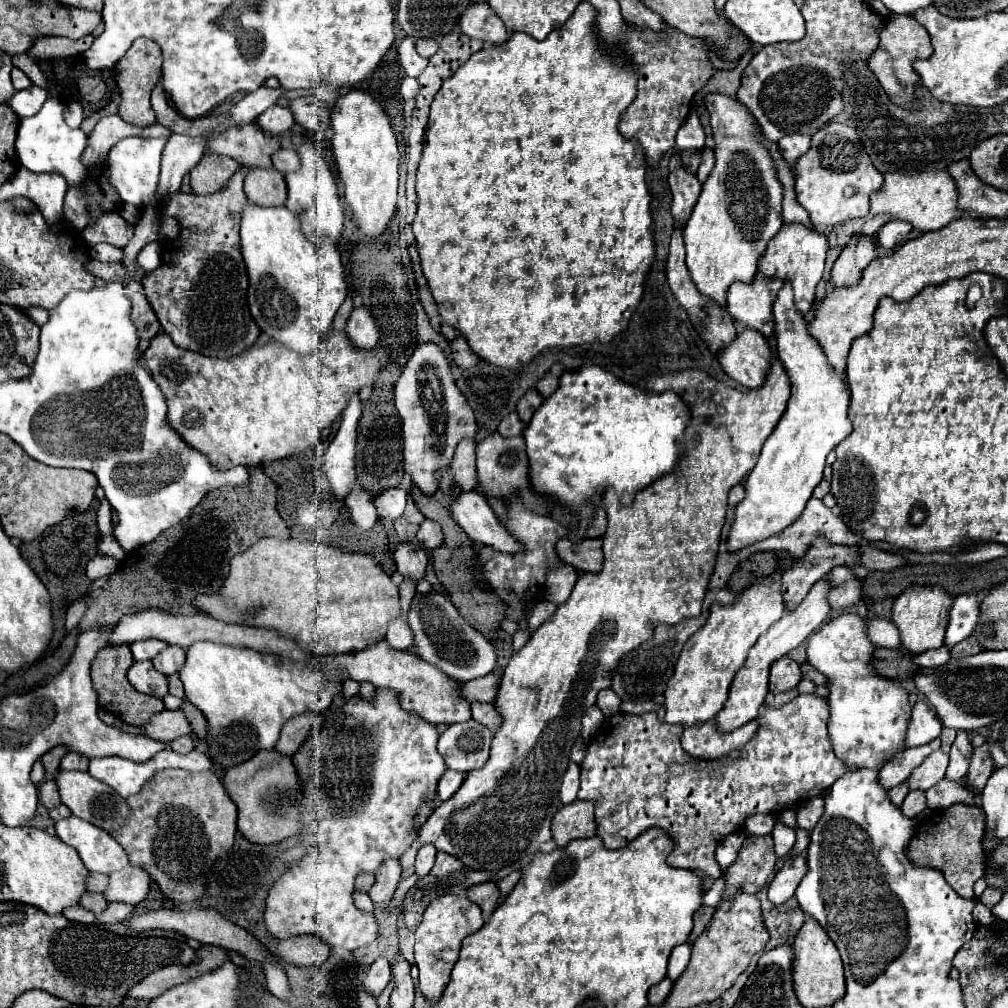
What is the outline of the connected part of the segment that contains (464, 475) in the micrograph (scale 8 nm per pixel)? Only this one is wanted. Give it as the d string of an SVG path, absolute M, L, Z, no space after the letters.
M460 442L456 454L454 454L454 460L452 460L452 476L454 476L454 482L456 486L466 492L466 490L476 490L480 484L478 484L478 476L476 476L476 466L474 466L474 460L476 460L476 442Z

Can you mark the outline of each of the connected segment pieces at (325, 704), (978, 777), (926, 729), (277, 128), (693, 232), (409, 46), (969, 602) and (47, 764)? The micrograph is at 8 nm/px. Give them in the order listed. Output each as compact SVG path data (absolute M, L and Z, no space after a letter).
M206 640L194 642L188 648L180 680L186 690L186 700L208 718L206 744L212 762L222 768L236 766L252 758L258 750L274 748L286 720L304 714L306 710L326 712L332 704L332 696L338 694L336 680L330 678L328 684L318 684L310 666Z
M982 744L980 748L974 748L970 768L966 774L966 780L972 784L974 794L980 794L984 790L992 772L994 772L994 762L990 762L990 752L986 750L986 744Z
M918 700L916 706L912 708L912 716L910 716L910 724L908 724L904 746L912 748L912 746L926 744L932 738L940 736L940 730L942 730L942 724L934 716L934 712L928 708L926 702Z
M270 106L262 116L258 116L258 124L262 130L266 130L272 136L280 136L284 130L288 130L294 124L292 112L286 106Z
M706 94L706 108L710 112L710 124L716 140L716 166L710 172L708 180L702 184L702 194L692 210L690 220L684 228L686 242L686 266L690 270L692 282L698 292L718 306L726 306L726 294L732 282L754 282L758 260L762 258L768 242L782 228L782 186L776 178L774 162L764 144L756 138L756 120L738 100L724 94Z
M404 36L402 42L398 44L398 56L400 56L400 64L404 66L406 74L412 76L412 78L416 78L418 74L422 74L422 70L424 70L426 64L428 64L428 60L422 58L422 56L416 52L414 42L412 42L408 36Z
M962 594L954 598L944 644L952 648L954 644L966 640L970 636L970 630L974 630L976 622L978 622L978 598L974 594Z
M56 746L56 748L52 748L50 752L46 752L40 760L42 760L42 764L44 764L44 770L46 770L46 776L48 778L52 778L52 776L56 776L56 772L58 772L58 768L60 768L60 760L62 760L62 756L66 754L66 748L64 746Z

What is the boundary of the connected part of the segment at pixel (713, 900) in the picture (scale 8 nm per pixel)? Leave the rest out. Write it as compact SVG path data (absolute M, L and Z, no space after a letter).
M718 878L718 880L714 880L714 884L710 886L710 890L704 892L702 904L718 906L718 904L722 902L722 892L724 892L724 878Z

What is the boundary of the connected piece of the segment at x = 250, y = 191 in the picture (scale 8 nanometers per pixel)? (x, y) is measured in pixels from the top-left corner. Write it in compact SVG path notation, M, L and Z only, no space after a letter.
M274 168L248 170L244 178L244 192L248 200L258 206L284 206L288 198L284 176Z

